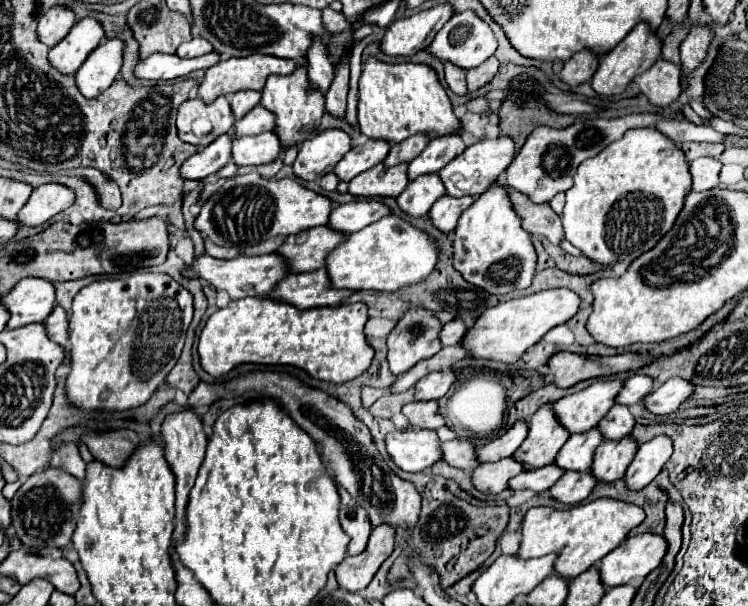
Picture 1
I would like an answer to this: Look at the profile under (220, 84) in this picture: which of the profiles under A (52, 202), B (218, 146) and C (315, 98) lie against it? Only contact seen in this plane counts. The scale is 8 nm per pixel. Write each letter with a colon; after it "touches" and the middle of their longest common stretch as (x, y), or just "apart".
A: apart
B: apart
C: touches (277, 74)

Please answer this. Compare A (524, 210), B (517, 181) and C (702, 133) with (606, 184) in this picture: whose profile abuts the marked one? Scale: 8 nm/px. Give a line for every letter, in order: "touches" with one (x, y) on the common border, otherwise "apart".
A: touches (562, 227)
B: touches (602, 150)
C: touches (664, 135)

